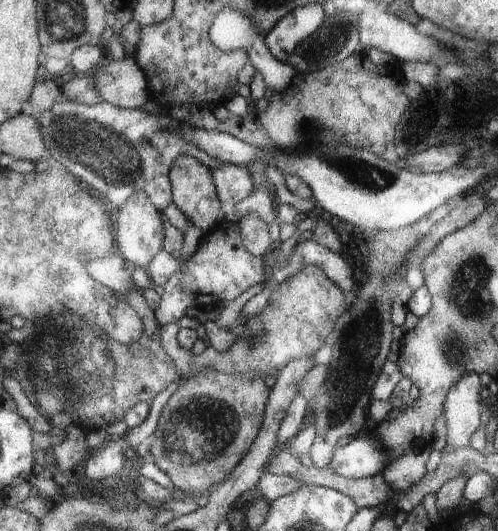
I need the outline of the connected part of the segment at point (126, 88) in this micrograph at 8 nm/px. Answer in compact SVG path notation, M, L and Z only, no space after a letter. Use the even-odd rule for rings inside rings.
M127 56L123 60L106 58L94 75L104 102L138 109L152 97L147 73L134 57Z

